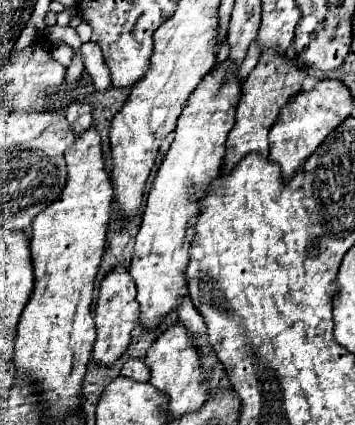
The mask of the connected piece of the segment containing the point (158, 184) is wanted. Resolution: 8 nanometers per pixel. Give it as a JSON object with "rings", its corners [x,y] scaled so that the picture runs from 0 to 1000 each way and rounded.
{"rings":[[[625,148],[541,214],[513,271],[501,275],[490,332],[462,365],[417,454],[366,624],[366,652],[389,680],[383,704],[394,713],[394,760],[411,774],[439,774],[439,765],[501,722],[496,713],[507,713],[530,685],[518,675],[518,638],[530,624],[530,586],[546,562],[546,529],[563,511],[563,468],[586,454],[586,435],[597,435],[620,407],[631,336],[659,294],[670,233],[676,195],[665,167],[637,172],[637,153]]]}

